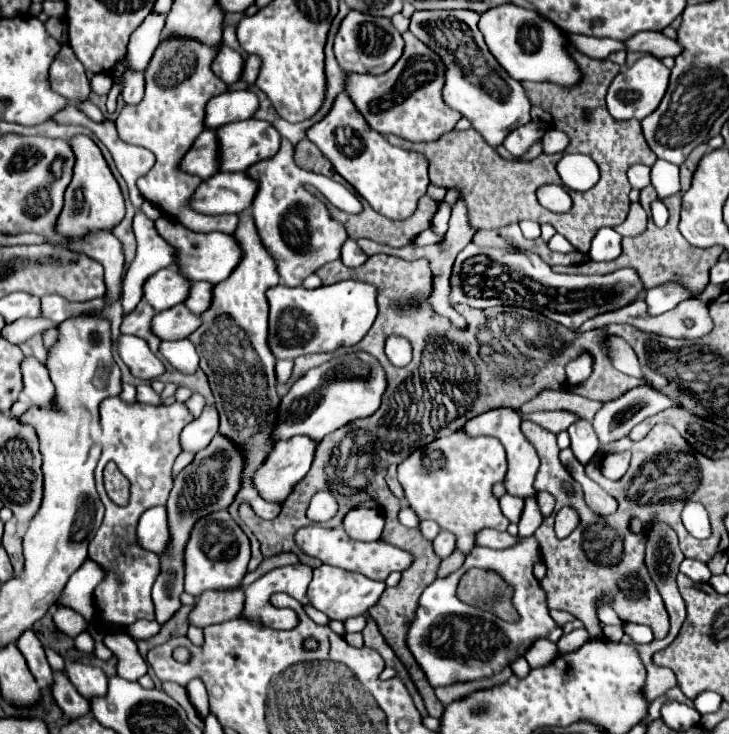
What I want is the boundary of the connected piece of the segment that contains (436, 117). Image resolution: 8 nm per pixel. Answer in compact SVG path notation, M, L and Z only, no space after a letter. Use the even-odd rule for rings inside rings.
M404 32L404 42L404 54L392 70L382 76L348 74L346 90L366 122L380 134L396 134L412 142L438 140L442 134L454 130L456 122L462 118L462 114L452 110L442 98L446 66L442 58L412 32Z

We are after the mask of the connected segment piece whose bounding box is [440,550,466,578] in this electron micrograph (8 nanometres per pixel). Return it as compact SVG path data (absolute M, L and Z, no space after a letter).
M454 550L446 560L442 560L442 564L440 564L440 578L442 576L448 576L448 574L452 574L452 572L456 572L462 564L464 564L464 552L460 552L460 550Z

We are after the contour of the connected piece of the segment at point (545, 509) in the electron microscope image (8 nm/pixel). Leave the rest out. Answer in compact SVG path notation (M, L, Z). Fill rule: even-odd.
M538 492L536 498L538 498L538 504L540 504L542 514L544 516L550 516L554 511L554 498L548 492Z

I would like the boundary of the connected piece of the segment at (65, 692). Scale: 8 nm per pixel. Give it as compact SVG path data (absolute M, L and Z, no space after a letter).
M54 672L52 694L68 718L80 718L90 712L90 702L76 692L76 688L70 684L64 672Z

